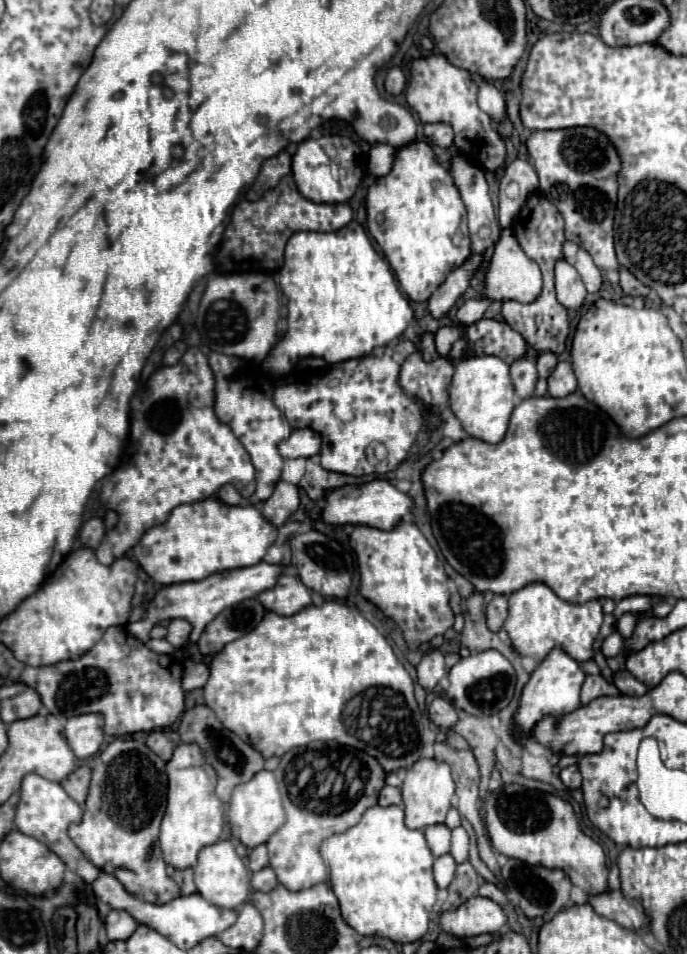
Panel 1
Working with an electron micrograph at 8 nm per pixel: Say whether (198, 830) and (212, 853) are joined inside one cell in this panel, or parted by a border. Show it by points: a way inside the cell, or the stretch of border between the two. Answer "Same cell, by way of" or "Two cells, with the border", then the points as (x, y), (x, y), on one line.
Two cells, with the border (193, 867), (196, 864), (196, 859), (198, 858), (201, 848), (203, 848), (203, 846), (206, 846), (207, 844), (218, 842), (223, 837)

